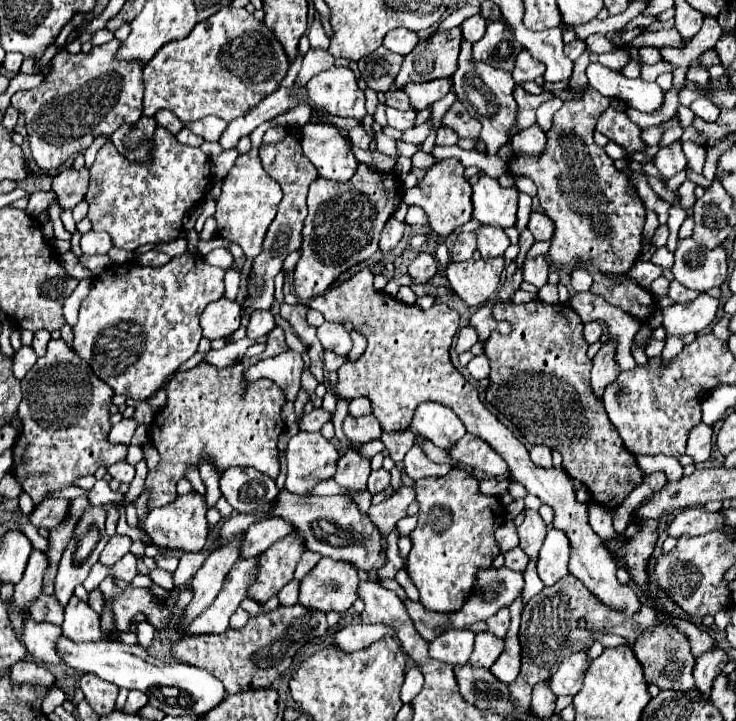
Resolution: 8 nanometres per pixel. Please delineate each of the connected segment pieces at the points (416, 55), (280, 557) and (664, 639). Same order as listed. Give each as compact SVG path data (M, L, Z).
M461 28L437 32L425 42L421 40L413 52L409 52L395 78L395 88L409 82L429 82L437 78L449 78L457 70L457 56L461 46Z
M293 532L279 542L275 542L269 550L261 554L259 560L259 578L249 588L249 596L255 602L263 604L271 596L279 594L279 590L293 580L293 570L301 558L301 552L305 550L301 532Z
M657 626L657 630L643 634L633 650L643 666L647 684L657 684L661 690L675 690L675 692L691 692L695 688L693 682L695 658L689 650L689 642L685 642L685 638L677 634L677 630L669 630L667 626Z

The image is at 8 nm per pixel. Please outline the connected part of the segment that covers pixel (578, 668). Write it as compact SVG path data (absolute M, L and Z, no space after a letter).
M589 648L569 654L561 662L559 670L551 676L551 680L549 680L551 690L557 696L563 696L563 694L575 696L581 690L581 682L583 682L585 672L589 670L589 666L591 666L591 662L589 662Z

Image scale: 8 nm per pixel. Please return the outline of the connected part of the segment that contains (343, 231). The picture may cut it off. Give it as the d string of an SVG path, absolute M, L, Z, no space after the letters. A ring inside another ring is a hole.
M359 164L349 182L317 178L309 186L309 216L303 226L301 258L293 272L293 286L301 300L323 294L329 284L351 266L379 250L379 234L403 200L403 186L395 172L379 172Z

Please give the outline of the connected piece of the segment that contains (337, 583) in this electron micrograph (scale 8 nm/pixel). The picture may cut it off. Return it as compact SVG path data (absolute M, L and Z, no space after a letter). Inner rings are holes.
M321 558L301 580L299 604L319 612L345 612L357 600L357 568L353 564Z

